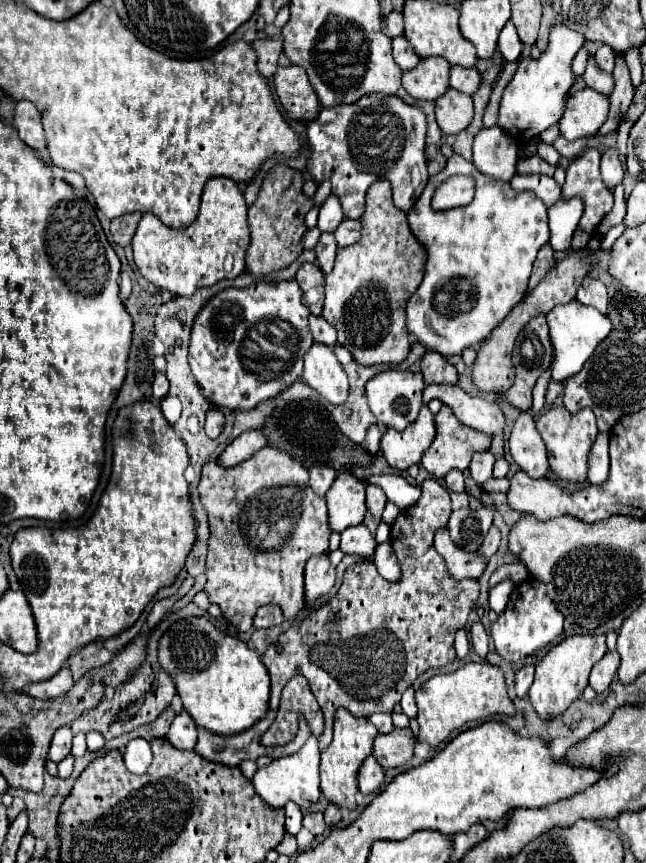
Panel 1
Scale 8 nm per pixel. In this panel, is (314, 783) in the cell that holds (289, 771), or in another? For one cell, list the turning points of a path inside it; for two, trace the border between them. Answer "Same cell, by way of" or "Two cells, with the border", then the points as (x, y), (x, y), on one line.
Same cell, by way of (312, 781)

